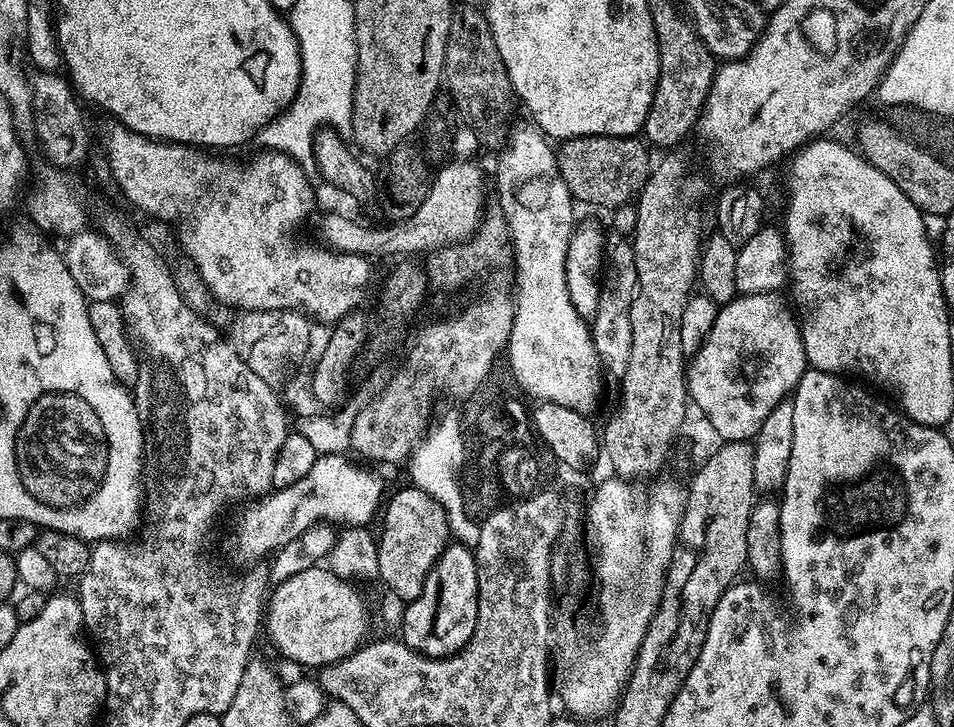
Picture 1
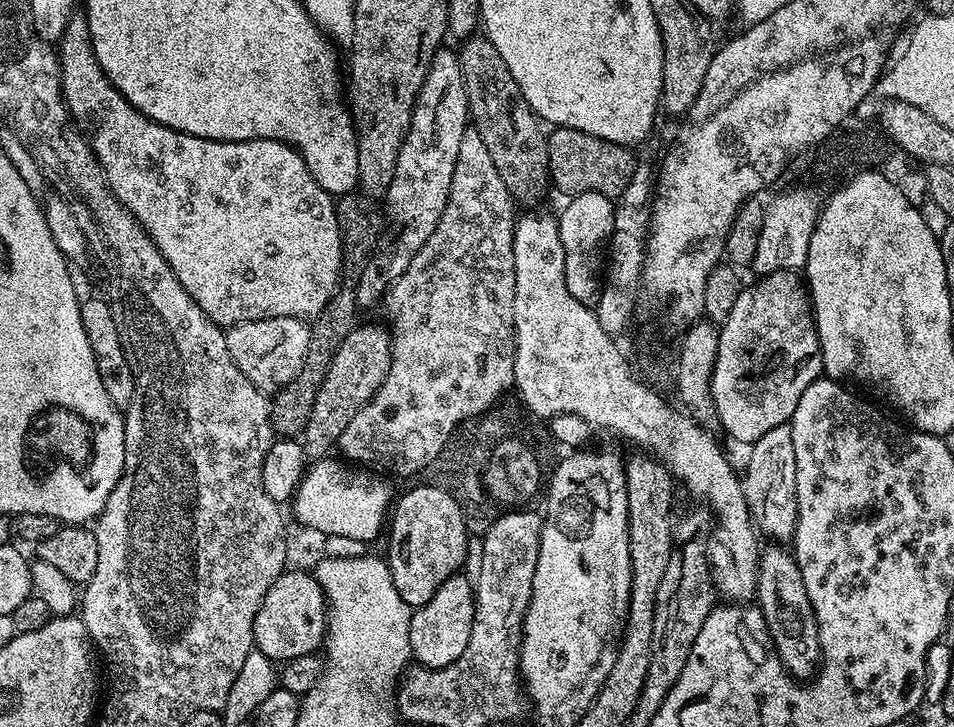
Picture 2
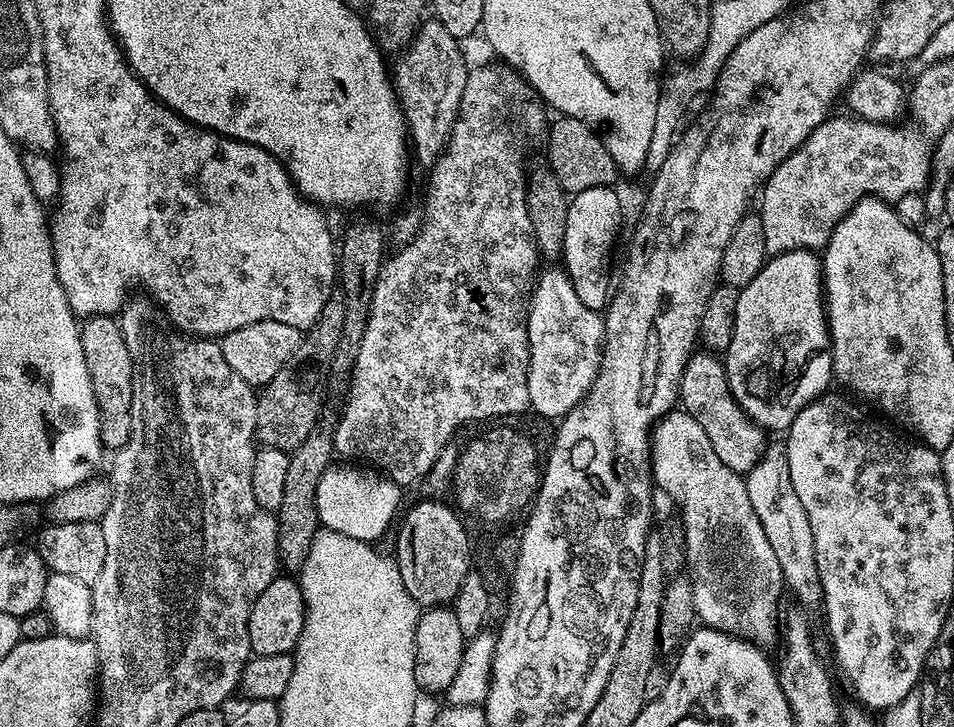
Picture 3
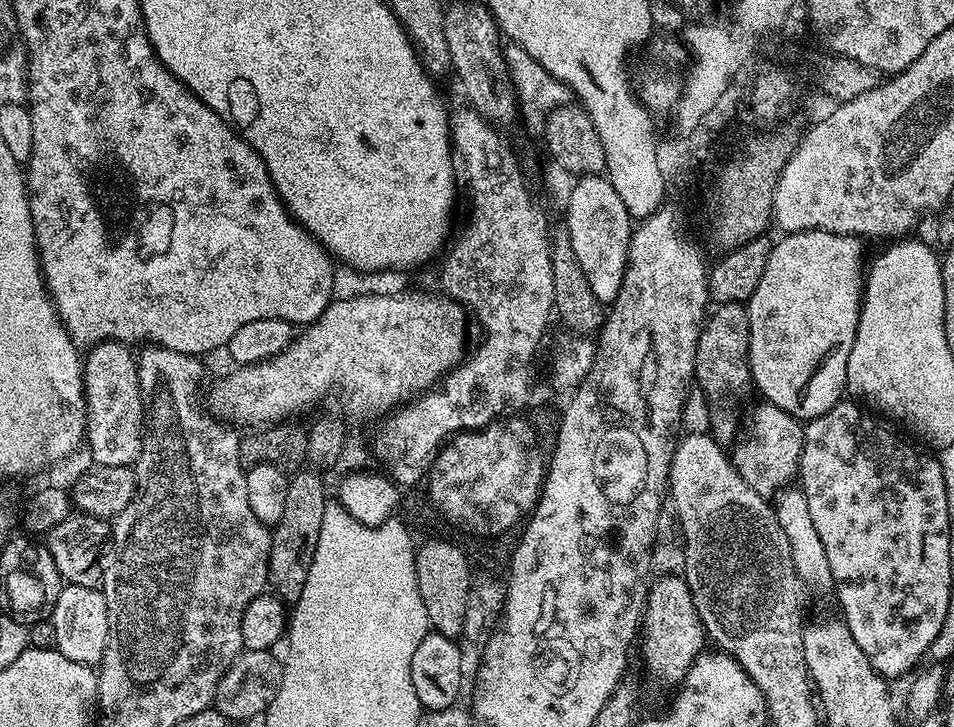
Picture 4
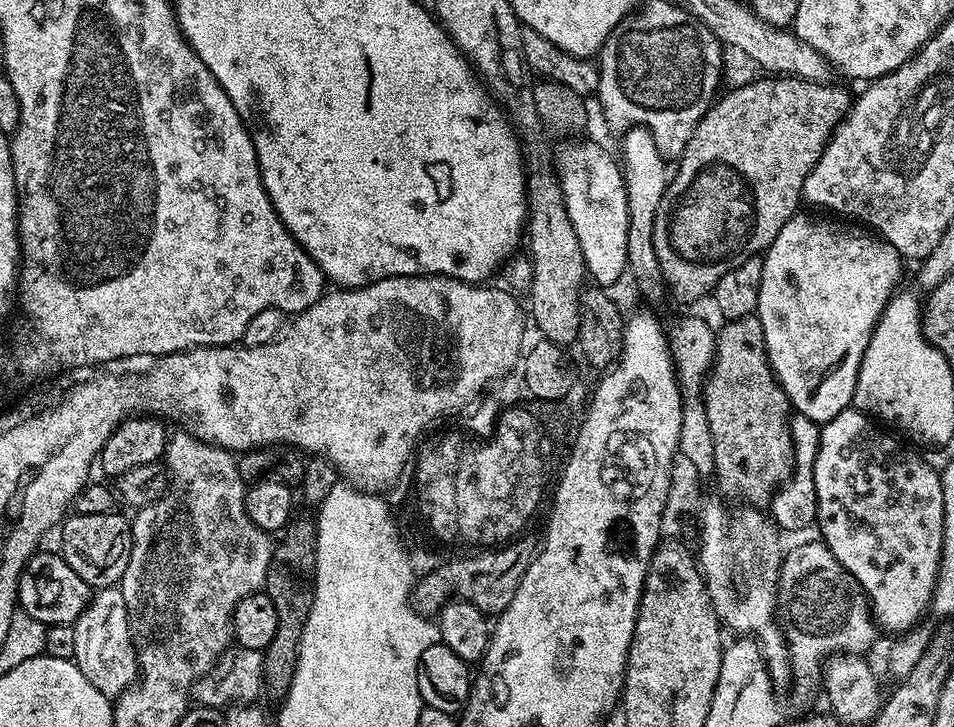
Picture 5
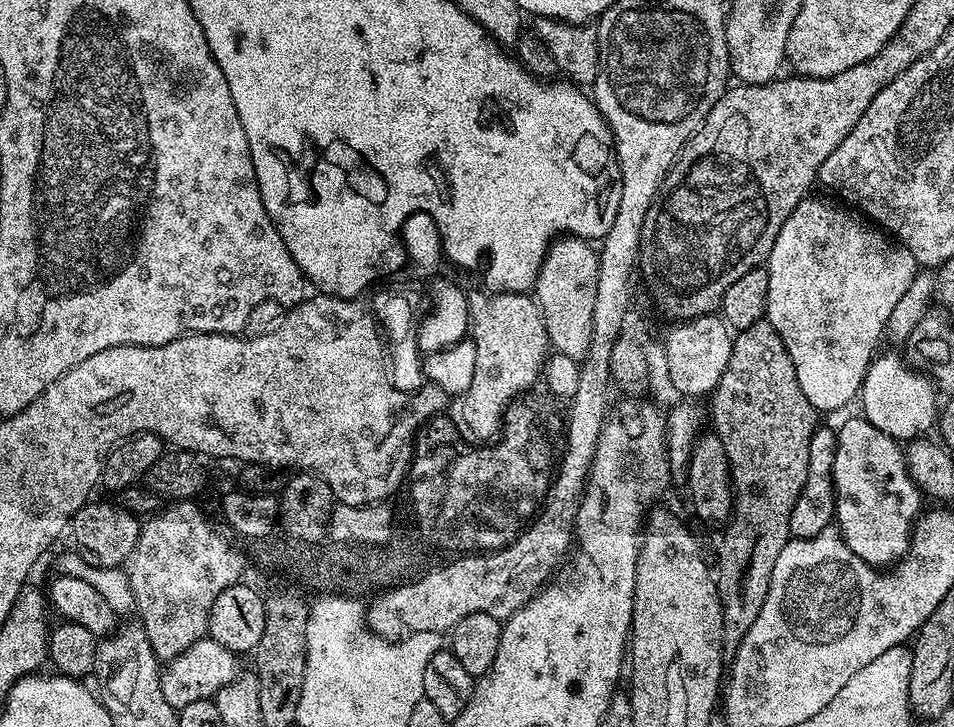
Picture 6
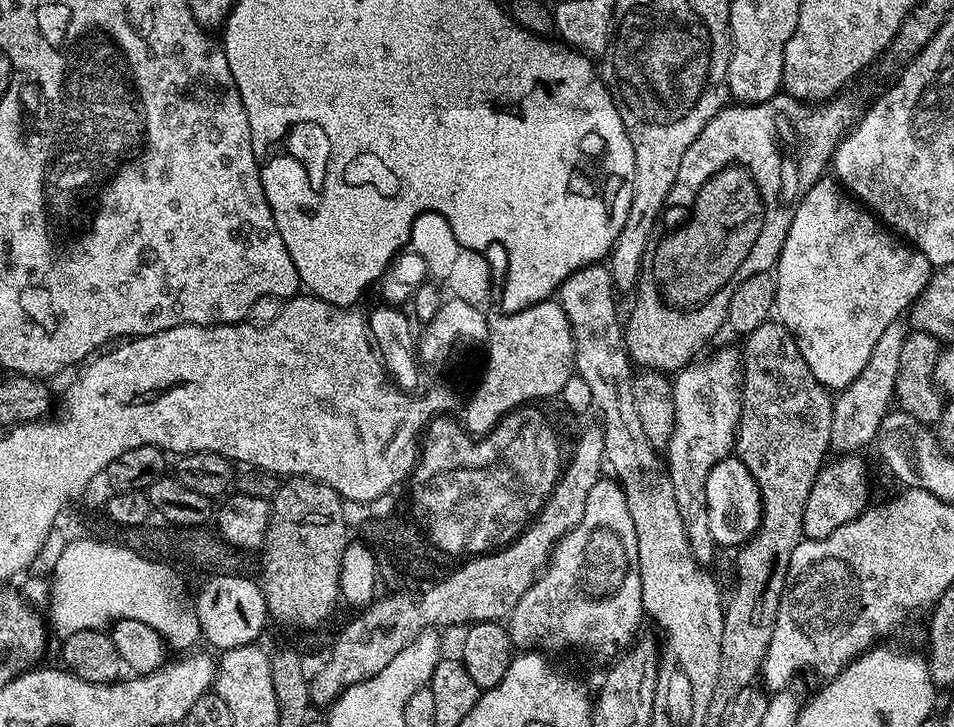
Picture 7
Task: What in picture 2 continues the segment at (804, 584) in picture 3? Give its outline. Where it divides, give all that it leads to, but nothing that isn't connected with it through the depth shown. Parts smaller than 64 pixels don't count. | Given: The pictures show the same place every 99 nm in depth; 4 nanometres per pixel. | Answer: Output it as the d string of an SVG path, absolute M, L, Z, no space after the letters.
M789 423L776 426L749 447L746 472L742 474L743 492L757 529L769 539L788 542L795 537L797 506L797 462L793 430Z

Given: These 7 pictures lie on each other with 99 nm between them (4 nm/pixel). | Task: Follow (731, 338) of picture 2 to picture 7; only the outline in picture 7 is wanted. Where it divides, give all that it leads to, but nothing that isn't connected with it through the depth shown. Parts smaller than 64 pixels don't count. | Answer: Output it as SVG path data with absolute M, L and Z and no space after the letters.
M822 178L800 200L782 254L778 258L775 315L796 340L806 366L824 388L839 390L850 386L862 366L870 362L878 337L890 322L901 319L911 309L930 282L934 266L911 243L897 238L865 205L857 202L835 179Z

